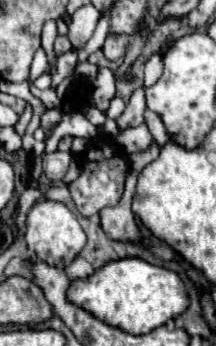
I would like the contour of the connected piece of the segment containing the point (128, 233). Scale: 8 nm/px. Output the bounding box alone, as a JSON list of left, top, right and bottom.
[100,169,144,243]

